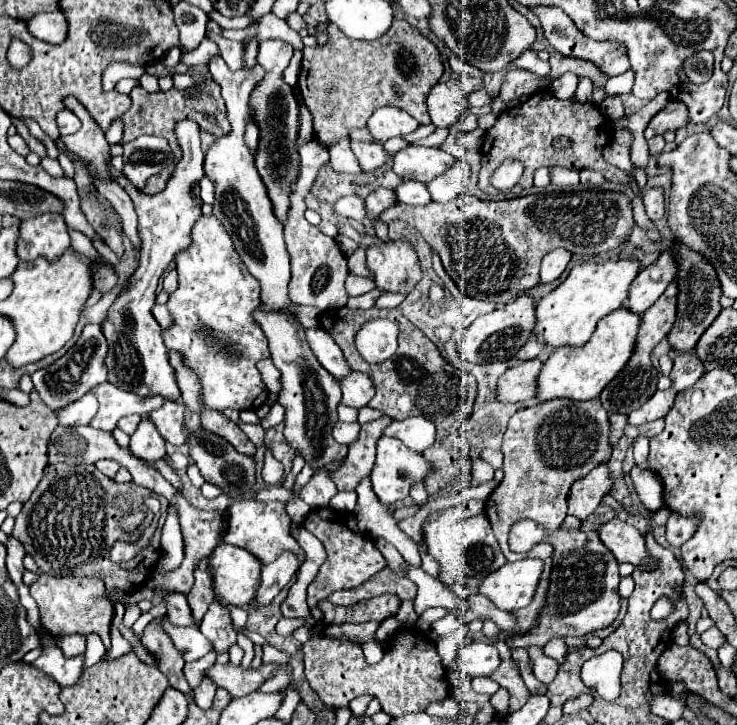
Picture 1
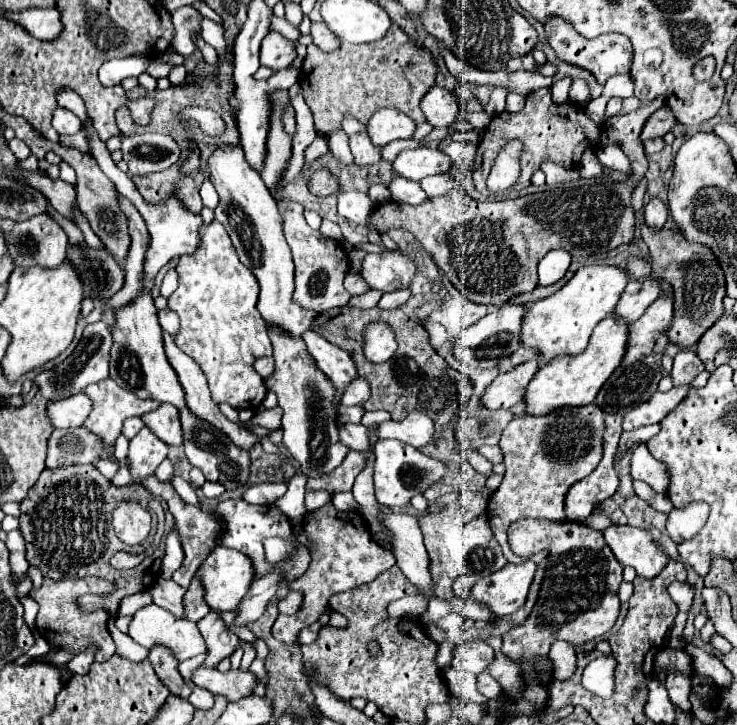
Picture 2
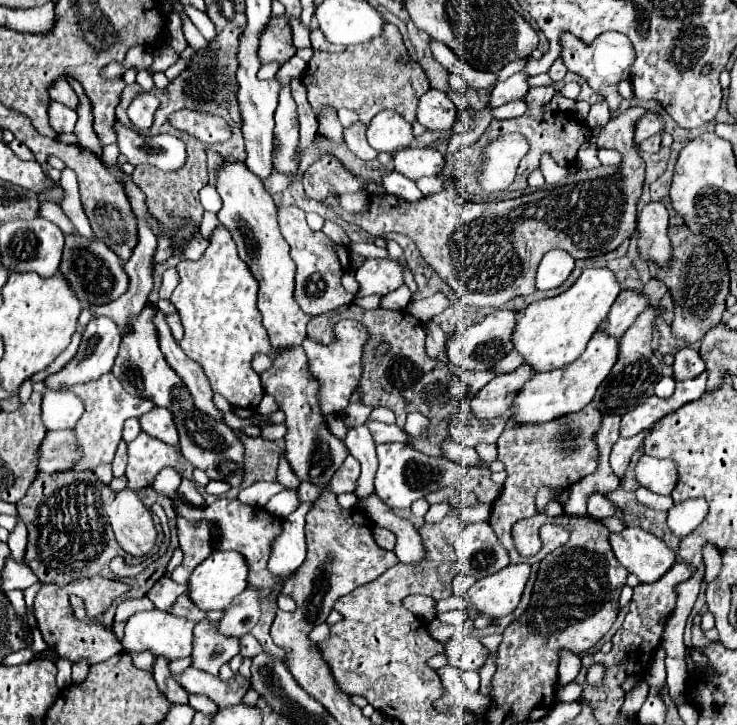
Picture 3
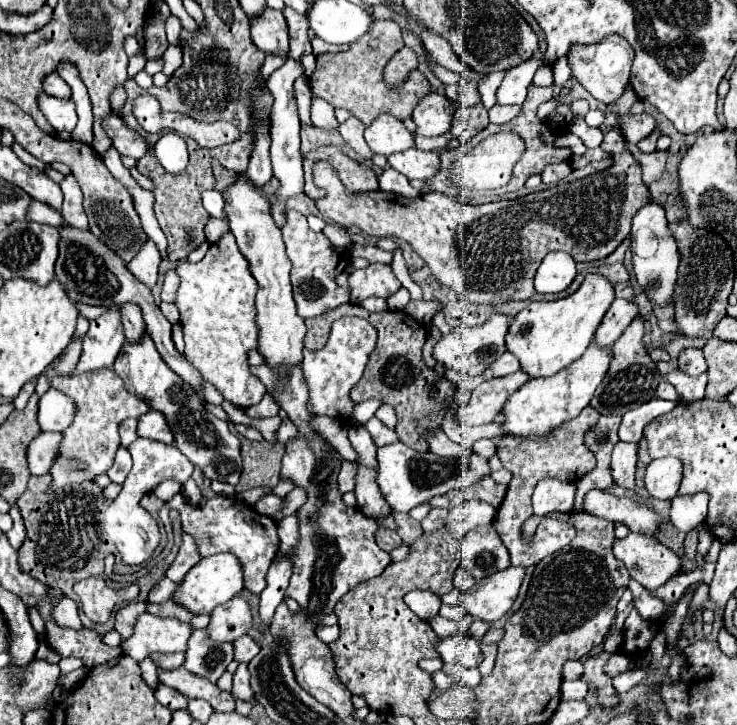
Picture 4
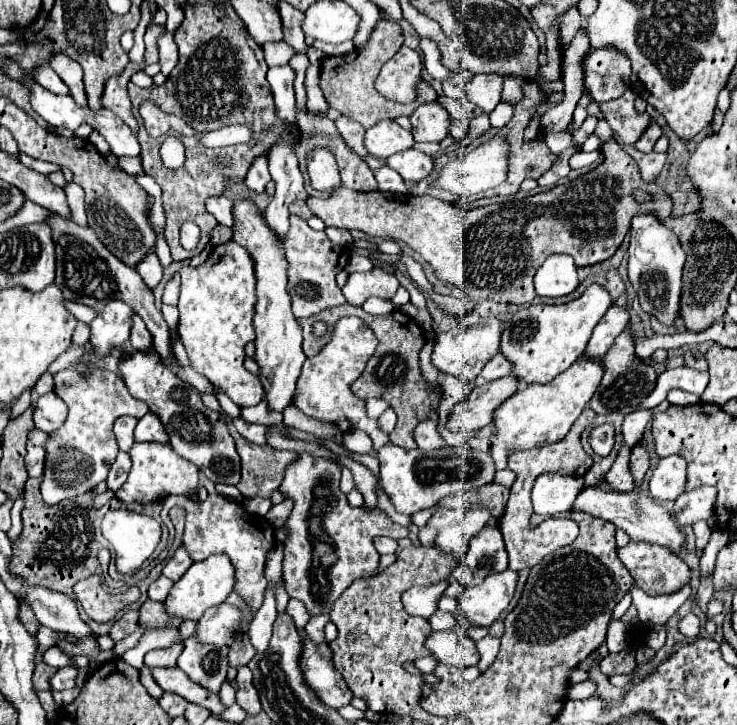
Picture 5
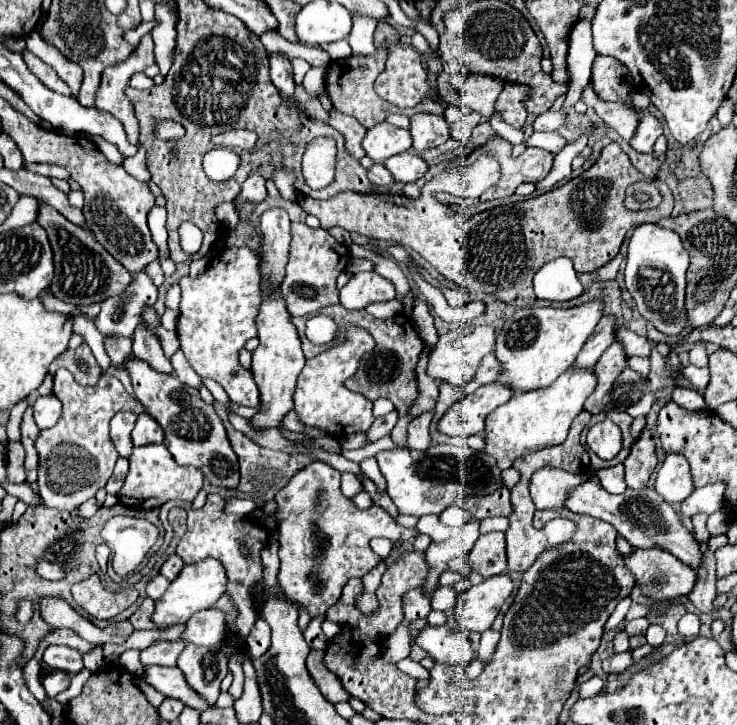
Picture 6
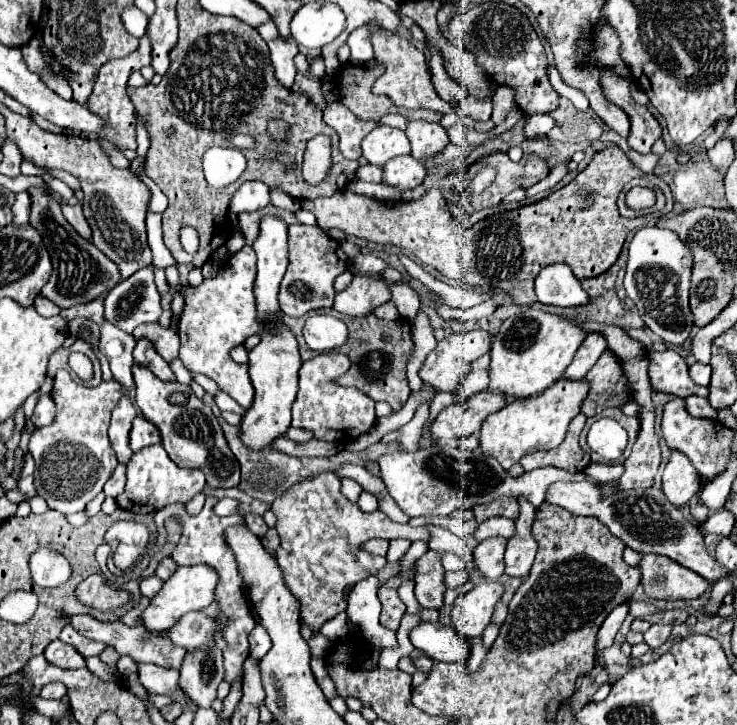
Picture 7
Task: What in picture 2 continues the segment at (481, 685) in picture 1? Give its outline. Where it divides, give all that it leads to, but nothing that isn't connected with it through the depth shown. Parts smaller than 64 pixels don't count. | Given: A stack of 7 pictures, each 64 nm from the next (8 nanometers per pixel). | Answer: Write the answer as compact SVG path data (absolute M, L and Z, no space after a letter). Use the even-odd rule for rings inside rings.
M482 672L478 674L478 692L484 694L486 698L494 698L494 696L500 696L502 694L502 688L500 684L490 676L490 672Z

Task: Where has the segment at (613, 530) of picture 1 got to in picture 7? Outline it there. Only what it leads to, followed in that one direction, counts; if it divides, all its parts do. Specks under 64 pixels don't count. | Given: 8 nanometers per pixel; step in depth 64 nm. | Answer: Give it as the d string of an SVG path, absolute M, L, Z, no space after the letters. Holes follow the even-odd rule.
M644 554L638 570L642 572L640 584L648 598L698 598L708 588L708 580L668 556Z

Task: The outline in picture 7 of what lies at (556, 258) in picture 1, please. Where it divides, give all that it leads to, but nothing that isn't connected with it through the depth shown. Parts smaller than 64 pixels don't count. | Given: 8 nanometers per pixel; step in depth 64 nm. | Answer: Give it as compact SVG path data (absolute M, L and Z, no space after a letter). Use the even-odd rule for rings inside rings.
M550 264L536 276L536 296L542 304L552 306L582 306L588 294L582 290L580 280L572 274L568 264Z

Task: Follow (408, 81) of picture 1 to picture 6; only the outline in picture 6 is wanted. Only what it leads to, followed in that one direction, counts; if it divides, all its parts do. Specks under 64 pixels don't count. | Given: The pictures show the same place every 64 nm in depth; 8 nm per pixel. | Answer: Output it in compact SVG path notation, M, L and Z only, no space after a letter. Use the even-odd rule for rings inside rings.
M380 22L376 32L374 32L374 46L376 46L376 52L374 54L368 54L368 56L348 56L348 58L342 58L342 60L332 60L328 64L328 72L326 72L326 92L328 92L328 98L332 100L334 108L338 108L340 112L348 114L348 116L354 116L364 128L372 128L380 122L384 122L390 114L404 114L404 116L412 116L416 112L436 112L436 114L442 114L442 106L432 100L430 96L424 98L420 104L412 106L412 108L398 108L398 106L392 106L388 104L384 98L380 98L372 84L374 84L374 78L382 72L384 68L384 62L388 58L388 52L384 50L384 44L398 44L400 42L400 34L394 26L390 26L388 22Z

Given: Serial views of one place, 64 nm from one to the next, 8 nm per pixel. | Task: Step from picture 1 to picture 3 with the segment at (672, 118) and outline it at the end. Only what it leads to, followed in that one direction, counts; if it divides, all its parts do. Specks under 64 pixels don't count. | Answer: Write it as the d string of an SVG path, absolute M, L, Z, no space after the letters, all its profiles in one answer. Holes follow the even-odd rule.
M648 112L646 116L640 118L640 124L636 124L636 144L640 144L642 140L654 134L662 134L662 132L664 132L664 120L658 114Z

